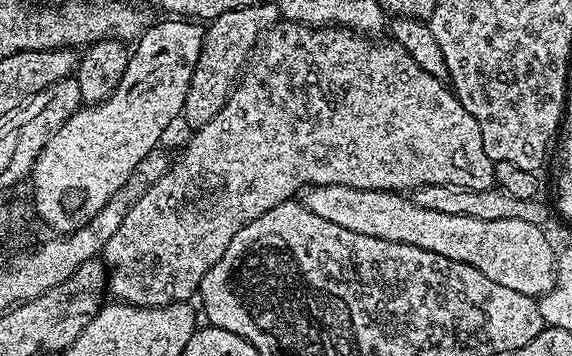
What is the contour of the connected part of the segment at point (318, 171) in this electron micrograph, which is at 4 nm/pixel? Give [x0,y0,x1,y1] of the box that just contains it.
[103,19,495,308]

